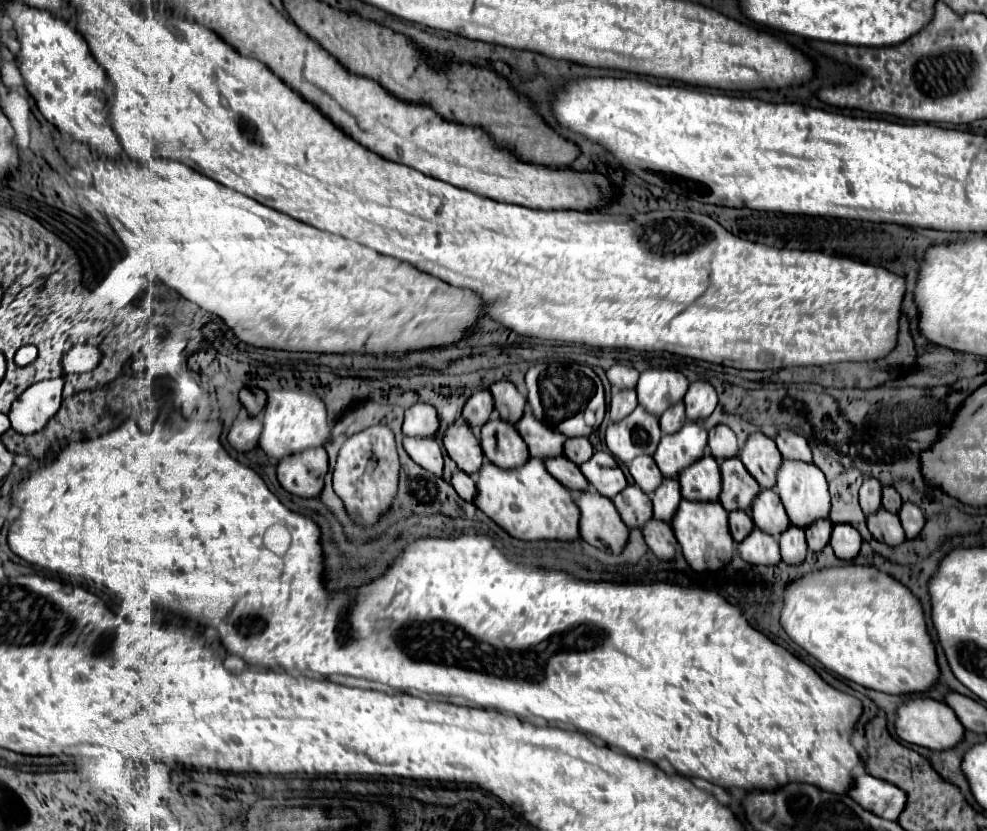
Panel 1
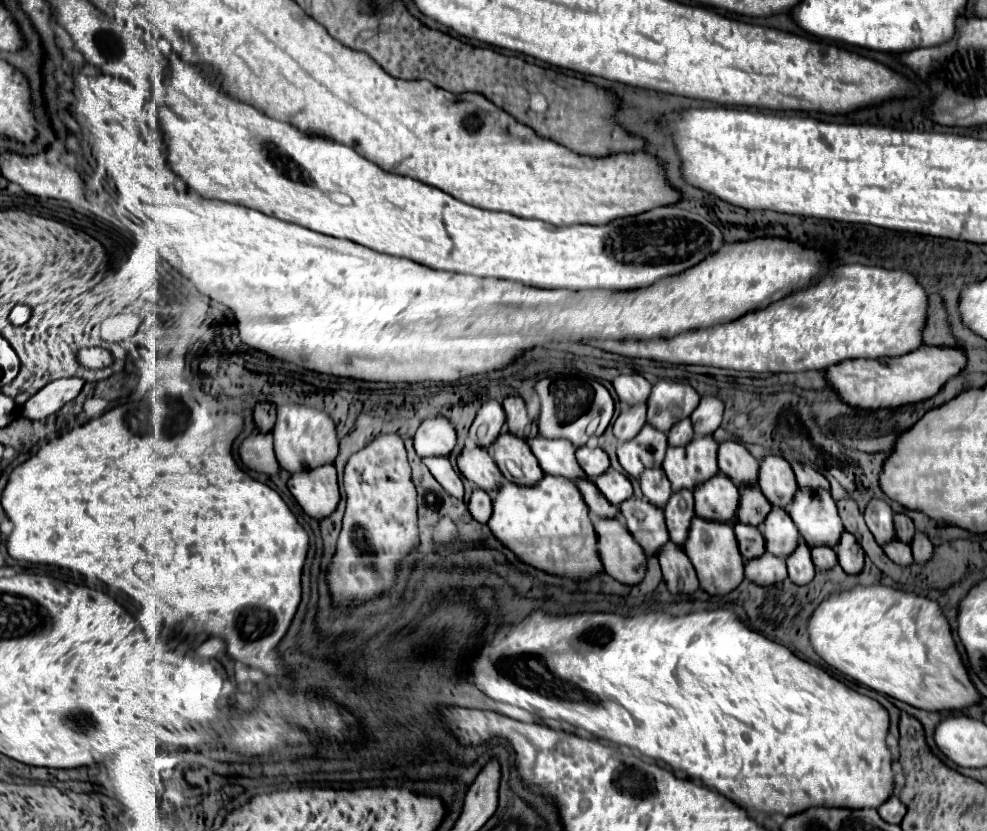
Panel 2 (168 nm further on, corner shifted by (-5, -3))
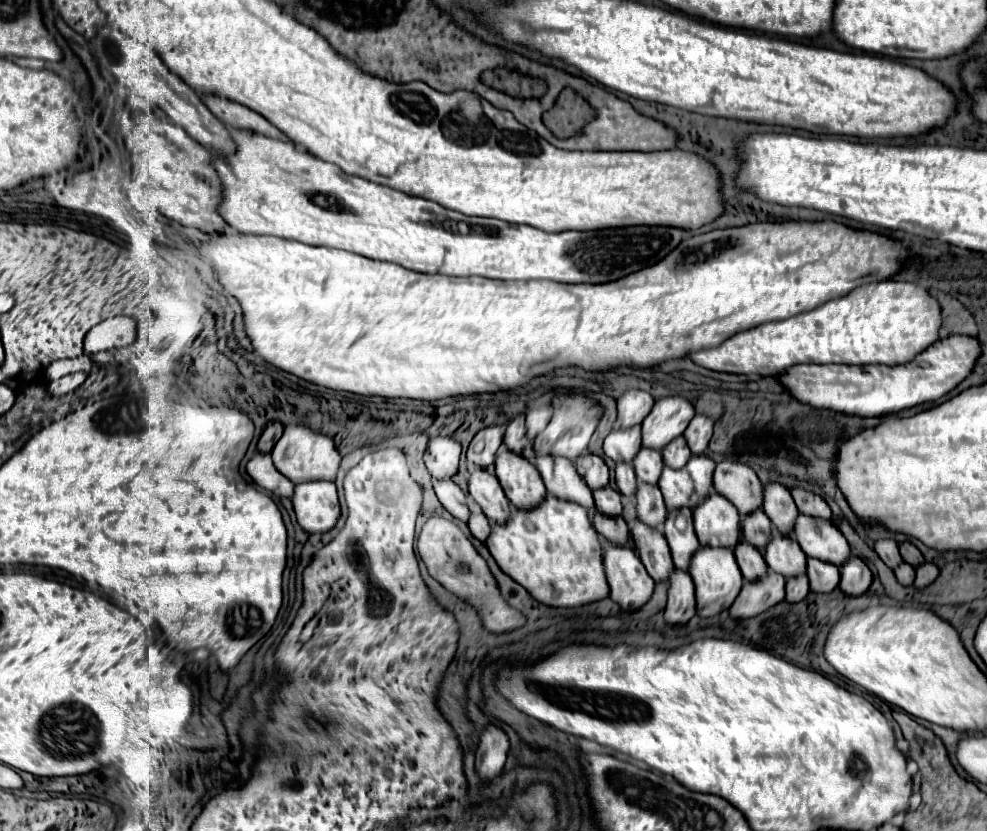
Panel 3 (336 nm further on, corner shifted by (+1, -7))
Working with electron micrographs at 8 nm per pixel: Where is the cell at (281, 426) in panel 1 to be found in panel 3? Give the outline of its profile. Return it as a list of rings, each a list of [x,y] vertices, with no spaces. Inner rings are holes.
[[[286,424],[282,438],[278,440],[278,444],[272,450],[272,462],[274,462],[276,470],[282,472],[294,484],[314,482],[314,480],[334,482],[340,460],[342,460],[342,456],[338,454],[334,442],[328,436],[314,432],[302,424]]]

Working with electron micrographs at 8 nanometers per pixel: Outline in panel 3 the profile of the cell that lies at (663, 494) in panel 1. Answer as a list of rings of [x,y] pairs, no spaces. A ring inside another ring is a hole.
[[[688,508],[670,512],[670,516],[666,518],[666,524],[664,524],[664,538],[668,540],[674,566],[678,570],[688,572],[690,556],[694,556],[696,548],[700,548],[698,538],[696,538],[696,532],[694,532],[694,526],[692,526],[692,512]],[[678,516],[684,516],[686,518],[686,528],[684,530],[678,530],[676,528],[676,518]]]

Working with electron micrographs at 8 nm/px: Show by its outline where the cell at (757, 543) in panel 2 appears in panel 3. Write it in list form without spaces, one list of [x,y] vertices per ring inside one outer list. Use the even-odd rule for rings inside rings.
[[[744,540],[734,548],[734,556],[744,574],[744,580],[760,580],[762,576],[768,574],[768,564],[764,556]]]

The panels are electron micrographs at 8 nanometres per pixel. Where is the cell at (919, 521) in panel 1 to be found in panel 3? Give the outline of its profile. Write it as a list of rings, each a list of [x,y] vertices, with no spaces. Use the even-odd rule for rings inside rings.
[[[926,562],[926,564],[922,564],[922,566],[916,568],[916,582],[914,582],[914,586],[916,586],[916,588],[926,588],[926,586],[930,586],[936,578],[938,578],[938,568],[936,568],[934,564]]]

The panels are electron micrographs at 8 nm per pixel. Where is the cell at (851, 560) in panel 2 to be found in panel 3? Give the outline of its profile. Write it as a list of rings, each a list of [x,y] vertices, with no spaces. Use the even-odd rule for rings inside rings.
[[[852,556],[840,568],[840,590],[844,594],[860,596],[860,594],[868,592],[870,584],[872,584],[872,572],[858,556]]]

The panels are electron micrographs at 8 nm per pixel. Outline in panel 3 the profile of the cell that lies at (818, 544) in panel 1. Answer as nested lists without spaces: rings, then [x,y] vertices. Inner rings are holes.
[[[808,558],[808,580],[812,592],[832,592],[834,588],[838,588],[840,570],[834,564]]]

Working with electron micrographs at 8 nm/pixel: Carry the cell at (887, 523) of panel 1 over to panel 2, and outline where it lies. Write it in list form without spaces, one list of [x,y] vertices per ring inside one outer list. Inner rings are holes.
[[[898,538],[886,542],[886,544],[882,546],[882,550],[884,550],[886,556],[888,556],[892,562],[896,562],[896,564],[902,564],[902,566],[912,564],[912,550],[910,550],[910,546],[904,544],[904,542],[898,540]]]

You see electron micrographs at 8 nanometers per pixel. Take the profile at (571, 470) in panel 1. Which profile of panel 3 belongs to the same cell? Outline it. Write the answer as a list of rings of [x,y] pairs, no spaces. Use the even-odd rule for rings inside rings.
[[[596,514],[596,518],[594,518],[594,528],[596,528],[610,544],[618,544],[618,546],[630,544],[630,546],[634,548],[632,532],[630,532],[630,528],[628,528],[628,524],[624,522],[622,516],[606,518],[606,516],[602,516],[602,514]]]

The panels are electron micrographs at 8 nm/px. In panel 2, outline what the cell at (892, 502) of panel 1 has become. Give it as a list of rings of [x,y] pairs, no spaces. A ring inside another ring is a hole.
[[[894,514],[894,528],[896,528],[896,536],[902,542],[910,542],[914,536],[914,524],[910,520],[910,516],[906,514]]]

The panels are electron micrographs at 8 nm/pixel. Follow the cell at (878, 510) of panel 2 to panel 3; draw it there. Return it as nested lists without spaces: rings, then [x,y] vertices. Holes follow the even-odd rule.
[[[880,540],[880,542],[876,542],[876,554],[892,570],[904,562],[902,556],[900,556],[900,552],[898,552],[898,544],[892,542],[892,540]]]

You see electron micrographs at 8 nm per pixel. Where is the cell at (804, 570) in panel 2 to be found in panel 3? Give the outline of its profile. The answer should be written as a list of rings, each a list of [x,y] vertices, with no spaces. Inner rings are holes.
[[[804,574],[804,576],[796,576],[796,578],[788,578],[788,580],[786,580],[786,602],[790,602],[790,604],[802,602],[802,600],[806,598],[808,592],[810,592],[810,588],[808,588],[806,574]]]

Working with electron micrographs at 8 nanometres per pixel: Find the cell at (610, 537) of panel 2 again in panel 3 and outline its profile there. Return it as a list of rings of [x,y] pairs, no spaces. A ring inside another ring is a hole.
[[[606,544],[604,566],[610,584],[610,598],[622,610],[638,610],[652,598],[656,582],[630,546]]]

